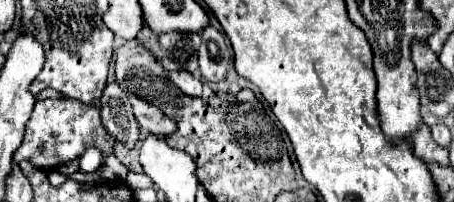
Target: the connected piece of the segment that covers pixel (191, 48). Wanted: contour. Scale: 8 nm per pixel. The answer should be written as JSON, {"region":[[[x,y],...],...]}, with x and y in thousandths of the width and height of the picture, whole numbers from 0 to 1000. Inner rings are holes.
{"region":[[[319,124],[302,193],[346,282],[346,302],[368,342],[394,342],[434,361],[434,243],[443,223],[438,163],[355,163],[341,173]]]}

